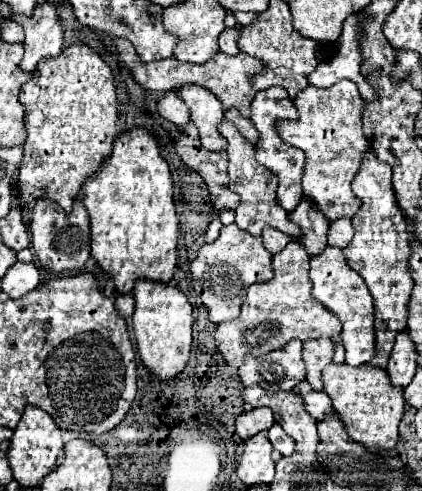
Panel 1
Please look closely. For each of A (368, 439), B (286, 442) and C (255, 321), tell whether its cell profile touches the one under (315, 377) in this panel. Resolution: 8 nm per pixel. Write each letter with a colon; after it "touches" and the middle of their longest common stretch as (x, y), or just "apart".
A: touches (321, 374)
B: apart
C: touches (321, 337)

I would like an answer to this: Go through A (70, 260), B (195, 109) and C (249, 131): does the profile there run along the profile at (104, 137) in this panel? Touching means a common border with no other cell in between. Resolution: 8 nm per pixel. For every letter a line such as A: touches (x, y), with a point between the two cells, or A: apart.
A: touches (59, 205)
B: apart
C: apart

